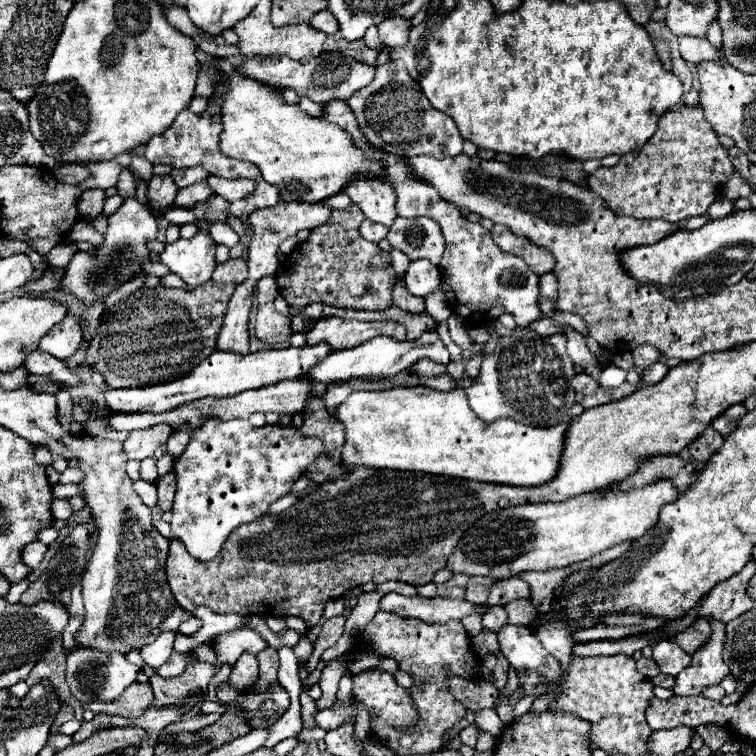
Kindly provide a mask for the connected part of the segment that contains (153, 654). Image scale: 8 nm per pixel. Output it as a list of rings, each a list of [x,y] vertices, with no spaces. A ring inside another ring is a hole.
[[[163,632],[163,636],[159,636],[153,644],[147,644],[147,646],[139,648],[139,654],[149,666],[157,668],[171,656],[173,640],[175,640],[175,632]]]

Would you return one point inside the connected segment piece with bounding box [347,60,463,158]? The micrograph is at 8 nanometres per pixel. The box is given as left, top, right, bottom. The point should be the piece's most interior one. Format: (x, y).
(394, 114)

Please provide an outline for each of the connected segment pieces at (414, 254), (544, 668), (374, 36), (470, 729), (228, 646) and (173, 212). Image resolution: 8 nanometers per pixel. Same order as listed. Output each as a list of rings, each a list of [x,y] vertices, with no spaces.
[[[395,218],[387,240],[411,260],[427,258],[433,264],[439,264],[445,250],[441,228],[431,218]]]
[[[505,624],[497,632],[501,654],[517,670],[525,694],[533,694],[547,680],[559,680],[559,662],[539,644],[529,626]]]
[[[371,26],[369,30],[367,30],[367,34],[363,36],[363,40],[365,40],[365,44],[367,46],[371,46],[373,50],[377,50],[377,52],[387,52],[387,54],[393,54],[393,46],[385,46],[385,44],[381,44],[381,40],[379,40],[379,34],[377,34],[377,26]]]
[[[469,724],[465,730],[461,730],[459,738],[461,738],[461,742],[463,742],[463,744],[467,744],[467,746],[475,748],[477,743],[477,728],[475,728],[475,724]]]
[[[241,628],[241,630],[227,632],[223,636],[217,636],[215,644],[213,644],[213,650],[215,650],[219,662],[233,664],[241,652],[257,654],[257,652],[265,650],[267,646],[269,644],[259,634],[255,634],[253,630]]]
[[[172,207],[165,213],[165,217],[170,222],[177,224],[193,223],[197,224],[197,219],[193,217],[193,214],[187,208]]]

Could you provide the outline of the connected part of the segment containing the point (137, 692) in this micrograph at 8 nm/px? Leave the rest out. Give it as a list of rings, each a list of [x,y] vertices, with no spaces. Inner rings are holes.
[[[133,682],[119,698],[111,700],[111,702],[97,702],[97,704],[85,704],[85,708],[89,708],[91,712],[99,714],[111,714],[111,716],[123,716],[123,718],[139,718],[147,712],[147,708],[151,708],[153,702],[153,690],[151,684],[141,684],[141,682]]]

